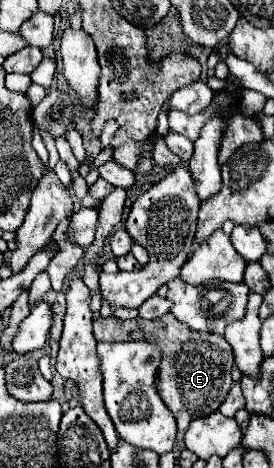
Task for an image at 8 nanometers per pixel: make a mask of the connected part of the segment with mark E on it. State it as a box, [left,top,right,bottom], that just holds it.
[93,313,233,433]

